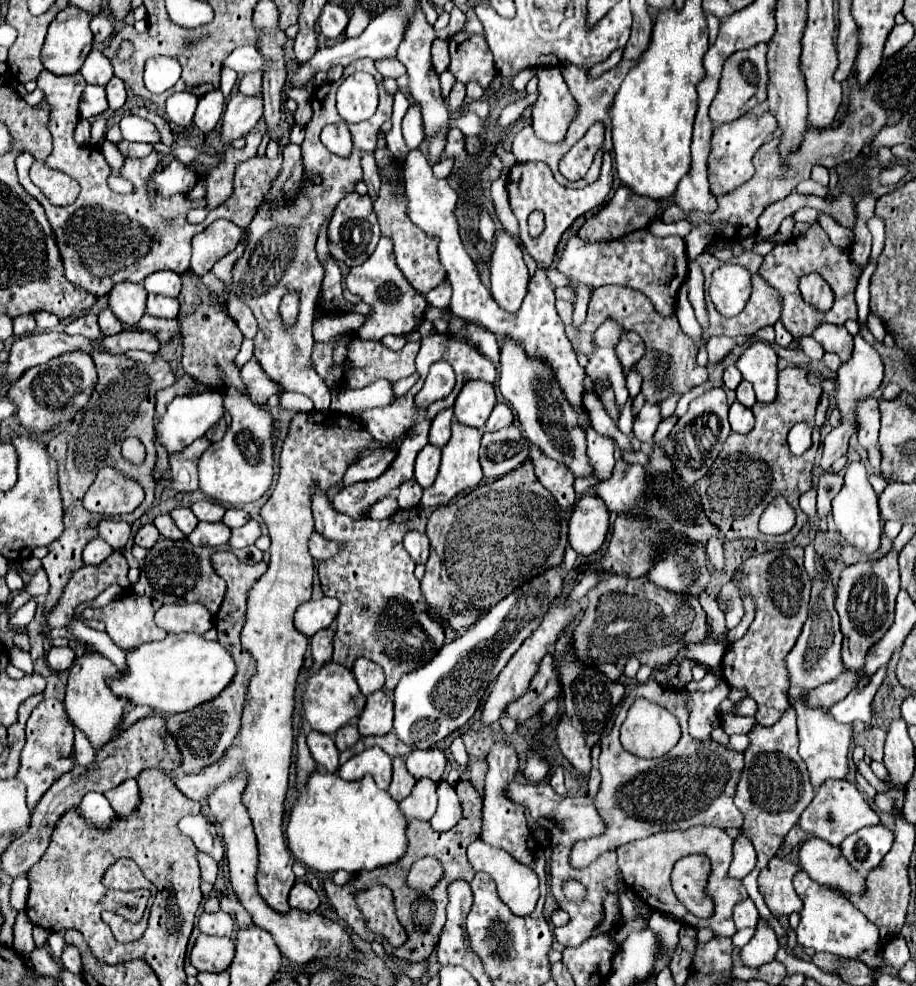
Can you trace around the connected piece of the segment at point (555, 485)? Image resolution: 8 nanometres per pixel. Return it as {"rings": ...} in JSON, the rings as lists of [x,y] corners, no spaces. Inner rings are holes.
{"rings":[[[533,448],[531,458],[533,458],[533,464],[539,466],[537,468],[539,482],[555,496],[559,506],[569,508],[571,504],[575,504],[573,474],[565,466],[561,466],[561,462],[555,462],[555,460],[549,460],[547,456],[543,456],[541,450],[537,450],[537,448]]]}

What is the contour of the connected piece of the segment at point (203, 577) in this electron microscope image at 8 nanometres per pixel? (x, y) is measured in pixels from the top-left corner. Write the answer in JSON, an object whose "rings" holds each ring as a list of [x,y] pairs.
{"rings":[[[159,538],[159,542],[147,550],[145,564],[141,568],[141,578],[133,586],[133,592],[139,596],[149,596],[159,600],[161,604],[175,604],[175,602],[199,602],[211,614],[217,614],[223,596],[225,596],[225,580],[213,570],[211,554],[215,548],[199,548],[193,546],[189,540],[167,540]]]}

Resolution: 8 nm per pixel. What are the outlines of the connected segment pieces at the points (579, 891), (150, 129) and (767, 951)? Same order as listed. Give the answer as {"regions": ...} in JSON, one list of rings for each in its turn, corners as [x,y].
{"regions":[[[[565,880],[563,882],[563,894],[565,894],[565,898],[567,900],[571,900],[571,902],[577,902],[577,904],[581,904],[583,900],[585,900],[585,886],[579,882],[579,880]]],[[[125,116],[119,122],[119,126],[121,126],[123,138],[129,142],[149,142],[149,144],[159,142],[157,128],[147,120],[141,120],[137,116]]],[[[759,920],[755,936],[751,938],[751,942],[747,946],[741,948],[743,966],[759,968],[767,962],[773,962],[777,950],[779,950],[779,942],[777,942],[773,928],[765,920]]]]}

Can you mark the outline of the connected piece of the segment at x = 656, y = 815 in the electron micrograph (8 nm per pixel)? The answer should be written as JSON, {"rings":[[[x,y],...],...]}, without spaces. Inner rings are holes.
{"rings":[[[649,678],[645,684],[637,684],[621,700],[619,714],[615,718],[613,730],[609,732],[607,738],[601,740],[599,768],[601,768],[601,776],[603,776],[601,784],[599,784],[599,792],[597,792],[597,796],[589,796],[589,798],[593,802],[593,806],[597,808],[599,816],[605,822],[605,832],[601,836],[593,836],[593,838],[587,838],[587,840],[577,840],[573,844],[571,856],[569,856],[569,862],[571,862],[573,868],[585,868],[591,862],[595,862],[601,854],[605,854],[609,850],[617,850],[621,844],[627,844],[631,840],[645,838],[645,836],[651,836],[651,834],[663,832],[663,830],[687,830],[691,826],[717,826],[717,828],[741,828],[743,826],[743,816],[733,804],[733,792],[735,792],[735,786],[739,782],[739,774],[741,774],[741,768],[743,768],[743,754],[735,752],[731,746],[721,746],[715,740],[711,740],[711,742],[693,740],[687,732],[687,708],[681,700],[681,690],[665,688],[655,678]],[[635,698],[653,700],[659,706],[663,706],[665,710],[669,710],[679,720],[681,740],[673,750],[669,750],[661,758],[641,760],[641,758],[625,752],[621,742],[619,742],[619,726],[623,724],[625,714],[631,708],[631,704],[635,702]]]}

